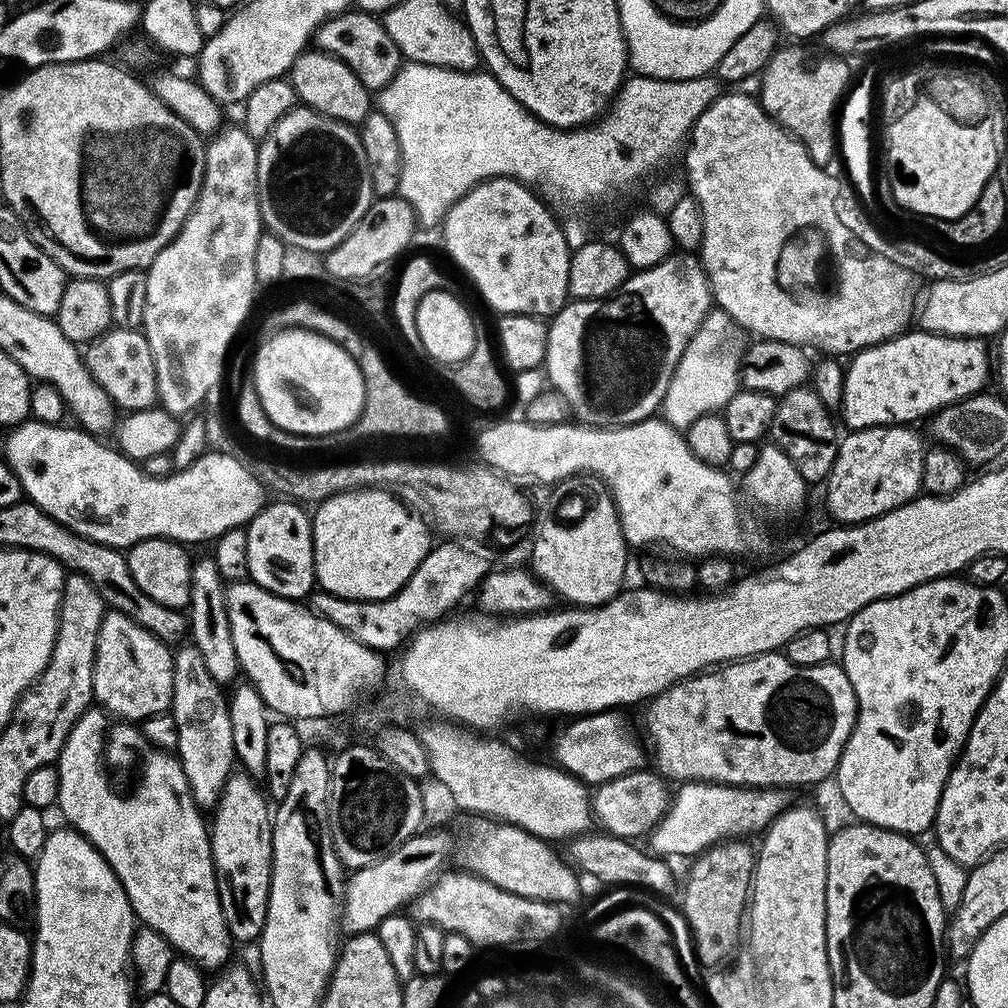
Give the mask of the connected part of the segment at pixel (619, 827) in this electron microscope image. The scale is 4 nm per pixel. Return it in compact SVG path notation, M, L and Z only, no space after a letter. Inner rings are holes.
M652 770L622 774L610 782L595 785L594 791L591 793L591 807L595 823L609 836L647 837L656 827L657 822L662 819L664 813L668 811L670 788L668 792L667 786L669 787Z

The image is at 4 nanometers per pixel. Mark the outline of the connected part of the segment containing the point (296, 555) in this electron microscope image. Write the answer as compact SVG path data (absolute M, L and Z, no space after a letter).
M283 498L265 503L247 524L248 575L252 583L287 600L303 601L316 584L312 521L301 505Z

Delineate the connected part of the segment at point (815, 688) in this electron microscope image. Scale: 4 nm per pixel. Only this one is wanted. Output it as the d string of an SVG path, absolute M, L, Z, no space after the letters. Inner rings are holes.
M779 651L761 652L758 656L750 656L746 660L734 660L726 664L713 667L711 670L697 672L695 676L687 676L684 680L680 680L676 684L671 684L664 692L659 692L657 696L653 696L651 700L647 701L644 712L644 732L648 735L647 743L650 745L650 760L654 765L655 771L661 777L667 778L669 781L687 782L690 780L709 780L711 784L733 784L735 788L782 788L785 790L792 790L795 784L820 784L824 779L831 777L835 773L842 750L846 746L846 742L850 738L850 734L856 725L856 695L854 694L854 686L850 686L850 678L846 678L843 667L839 663L829 662L826 664L819 664L818 666L798 666L794 662L788 660L787 655L781 654Z

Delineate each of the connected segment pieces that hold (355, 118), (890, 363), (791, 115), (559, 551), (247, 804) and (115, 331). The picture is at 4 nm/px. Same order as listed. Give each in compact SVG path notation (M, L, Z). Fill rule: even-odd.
M319 50L301 52L300 57L292 63L290 83L301 105L311 108L313 112L321 112L332 120L341 120L343 124L359 126L374 108L373 97L368 88L362 86L354 70L350 70L346 62L330 55L329 52Z
M909 330L906 332L901 332L900 335L896 336L894 339L892 340L883 340L883 342L881 342L881 344L875 344L875 346L873 346L873 348L862 348L860 349L859 352L855 353L855 355L853 355L851 357L852 361L847 361L845 370L844 370L844 385L842 386L842 398L840 399L840 407L838 409L838 416L839 419L842 421L843 424L843 420L844 419L844 424L845 424L845 429L848 430L855 430L857 428L873 428L874 426L886 426L887 424L902 424L905 426L912 426L915 425L917 422L915 420L920 420L923 418L923 416L925 416L925 418L931 417L933 414L937 413L940 411L941 408L945 408L946 406L950 406L951 404L957 404L960 400L966 400L968 399L969 396L974 396L980 393L983 393L985 391L984 388L987 386L988 384L988 371L991 370L993 371L994 368L994 364L992 361L992 364L990 361L988 361L988 348L985 343L985 341L983 339L977 338L975 336L943 336L942 334L934 334L933 332L926 332L923 330Z
M777 47L776 53L768 59L758 80L758 99L764 111L800 141L815 164L828 166L832 155L838 152L838 105L850 84L849 61L833 54L811 60L804 49L807 47L796 47L800 48Z
M592 478L562 480L551 492L552 504L560 516L571 510L572 504L568 501L571 496L576 500L584 500L584 505L580 508L580 517L569 524L564 520L555 520L552 516L544 516L541 520L539 517L535 521L531 571L549 592L559 599L561 596L569 605L599 608L601 604L614 599L625 587L624 571L628 568L630 545L620 525L616 502L603 483Z
M236 770L229 776L226 786L220 792L220 800L211 813L212 820L210 816L212 865L216 871L218 898L222 906L222 914L226 918L228 933L236 942L240 942L240 940L259 941L266 922L268 901L272 899L270 882L272 881L273 813L270 811L270 804L268 808L267 803L269 804L269 801L266 799L265 789L258 783L257 777L249 776L243 770Z
M115 326L103 332L97 340L91 341L83 349L84 365L90 370L94 382L106 390L106 394L112 399L117 409L125 413L141 412L153 407L157 403L158 374L154 370L154 354L150 354L150 342L146 342L143 331L134 328L117 328Z

